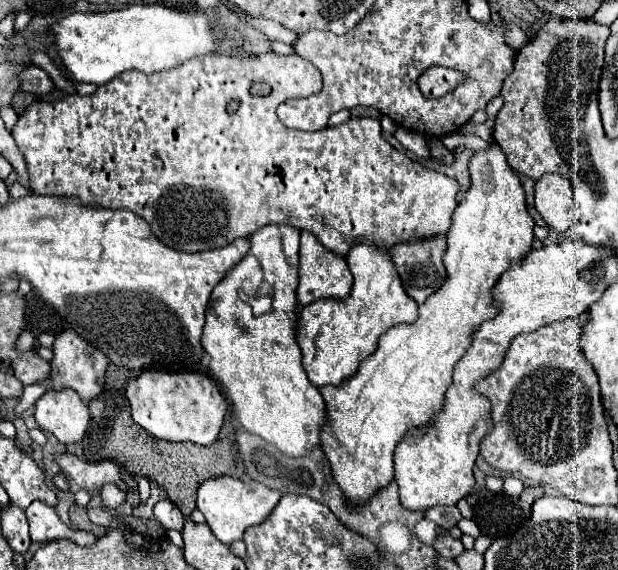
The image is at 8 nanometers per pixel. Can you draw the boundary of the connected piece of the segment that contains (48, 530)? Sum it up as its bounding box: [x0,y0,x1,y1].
[27,500,95,546]

